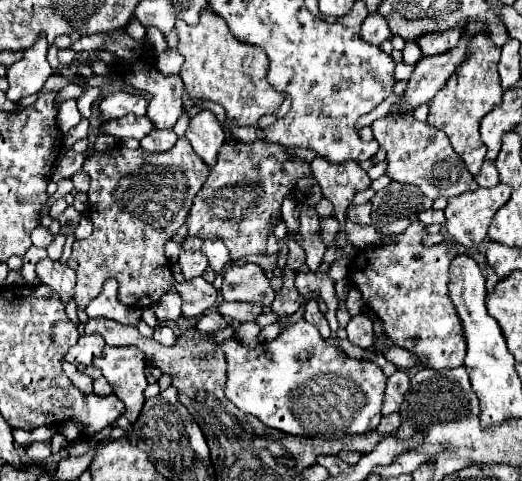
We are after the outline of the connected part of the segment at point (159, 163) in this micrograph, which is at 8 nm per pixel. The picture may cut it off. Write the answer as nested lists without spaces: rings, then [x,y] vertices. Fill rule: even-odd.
[[[179,138],[177,144],[163,154],[147,154],[143,148],[129,150],[123,144],[119,144],[119,146],[111,146],[103,154],[91,156],[83,164],[83,170],[91,176],[89,214],[93,222],[93,234],[87,240],[79,240],[73,244],[73,252],[67,260],[67,266],[73,268],[77,274],[77,286],[75,286],[77,306],[87,308],[87,304],[101,292],[103,282],[107,278],[115,278],[119,282],[119,302],[123,306],[149,308],[173,288],[183,300],[181,310],[185,318],[203,316],[205,310],[209,310],[215,304],[217,290],[209,282],[205,282],[201,276],[183,284],[175,282],[169,270],[169,260],[165,258],[165,252],[163,252],[165,242],[185,224],[193,198],[209,176],[209,166],[203,160],[199,160],[197,154],[193,154],[191,144],[185,138]]]

